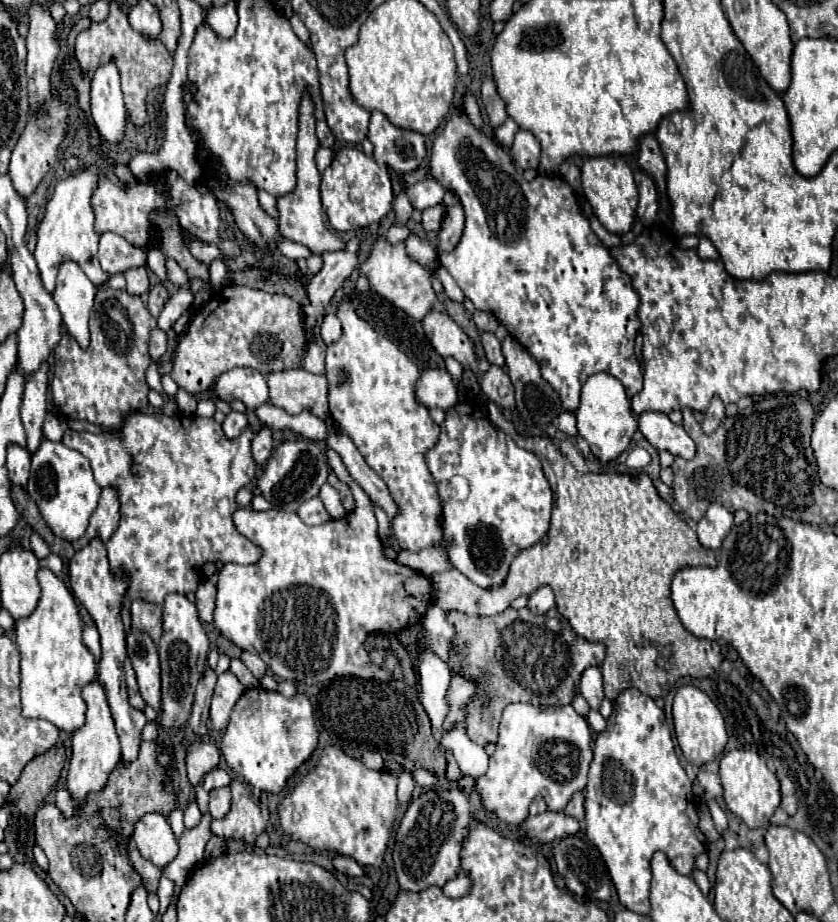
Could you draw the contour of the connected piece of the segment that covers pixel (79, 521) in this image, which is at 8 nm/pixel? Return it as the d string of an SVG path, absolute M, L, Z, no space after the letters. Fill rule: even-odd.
M43 439L31 459L27 493L37 503L43 519L57 537L67 541L77 541L85 537L87 523L97 507L101 487L93 479L89 461L79 451L67 449L63 443L53 443L49 439Z

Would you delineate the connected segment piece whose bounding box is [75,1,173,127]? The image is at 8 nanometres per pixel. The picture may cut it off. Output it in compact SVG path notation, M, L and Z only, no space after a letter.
M111 1L111 11L107 21L103 23L91 23L89 31L79 33L77 45L75 45L75 55L81 65L81 69L89 75L99 65L109 63L111 59L117 61L119 73L121 73L121 87L123 87L123 97L125 97L125 107L137 127L147 123L147 111L145 111L145 97L151 87L165 85L171 75L173 67L173 55L165 49L165 45L159 39L151 39L143 33L137 33L131 29L127 21L127 13L121 11L121 7Z

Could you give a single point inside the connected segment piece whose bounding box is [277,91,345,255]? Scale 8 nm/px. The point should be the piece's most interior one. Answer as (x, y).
(300, 219)

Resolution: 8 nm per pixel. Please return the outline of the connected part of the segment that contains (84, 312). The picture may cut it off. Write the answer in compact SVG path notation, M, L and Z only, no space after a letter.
M65 261L57 273L57 287L53 299L61 311L67 333L79 341L81 347L89 345L89 315L97 287L81 271L75 261Z

